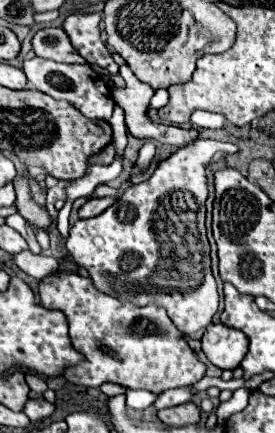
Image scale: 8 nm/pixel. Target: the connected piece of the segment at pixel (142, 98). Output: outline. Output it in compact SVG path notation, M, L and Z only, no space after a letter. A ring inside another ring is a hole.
M120 61L120 75L124 77L126 87L114 87L112 97L116 105L124 109L128 133L138 139L154 139L160 133L162 125L148 117L150 99L156 91L148 83L136 79L124 61Z

